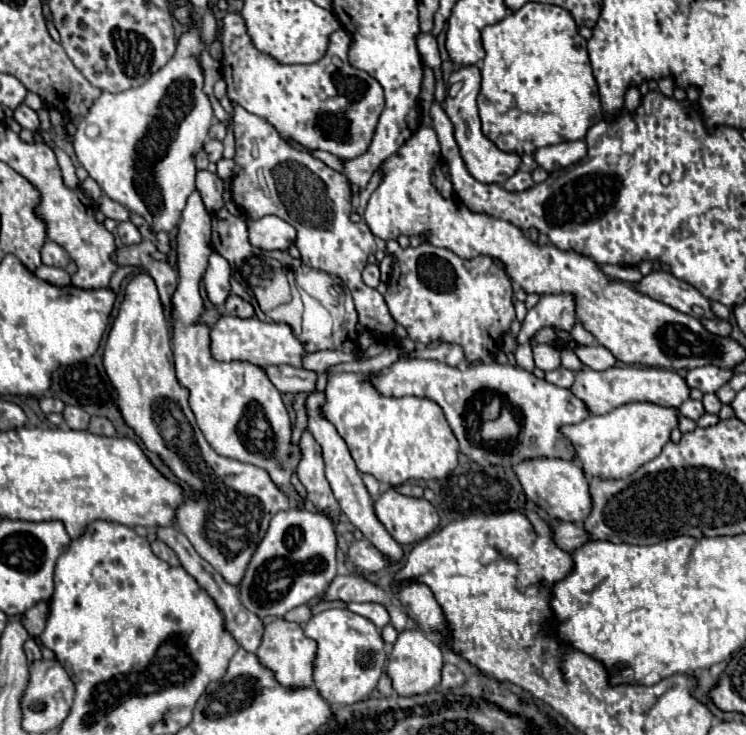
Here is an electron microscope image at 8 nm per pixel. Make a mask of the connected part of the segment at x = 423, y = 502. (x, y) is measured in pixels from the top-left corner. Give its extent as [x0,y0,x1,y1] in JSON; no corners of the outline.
[374,488,440,544]

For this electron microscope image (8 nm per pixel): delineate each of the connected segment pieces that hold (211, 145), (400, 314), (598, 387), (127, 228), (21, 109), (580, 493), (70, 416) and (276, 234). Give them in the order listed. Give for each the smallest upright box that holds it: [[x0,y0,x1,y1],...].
[[204,140,224,162],[384,240,516,362],[572,366,688,414],[118,222,142,244],[14,104,38,132],[514,458,592,524],[62,406,90,430],[248,216,296,252]]

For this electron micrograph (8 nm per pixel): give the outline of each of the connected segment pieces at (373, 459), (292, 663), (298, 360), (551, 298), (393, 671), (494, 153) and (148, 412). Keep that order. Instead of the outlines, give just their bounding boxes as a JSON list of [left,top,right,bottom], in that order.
[[324,374,458,486],[256,618,316,686],[212,314,306,368],[517,294,576,345],[386,630,444,696],[444,64,522,184],[104,272,290,586]]

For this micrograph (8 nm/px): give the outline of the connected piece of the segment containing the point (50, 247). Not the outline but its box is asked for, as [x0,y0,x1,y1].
[42,240,70,268]

